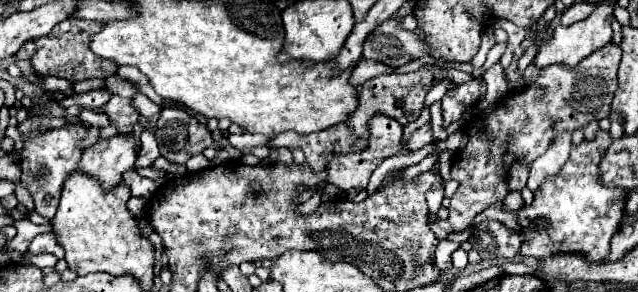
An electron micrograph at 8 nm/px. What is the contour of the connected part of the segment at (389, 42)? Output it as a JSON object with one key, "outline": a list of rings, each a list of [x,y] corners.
{"outline":[[[389,18],[371,32],[363,46],[363,58],[397,68],[409,64],[409,60],[421,58],[425,52],[433,56],[427,40],[419,38],[415,32],[405,32],[399,20],[401,18]]]}

